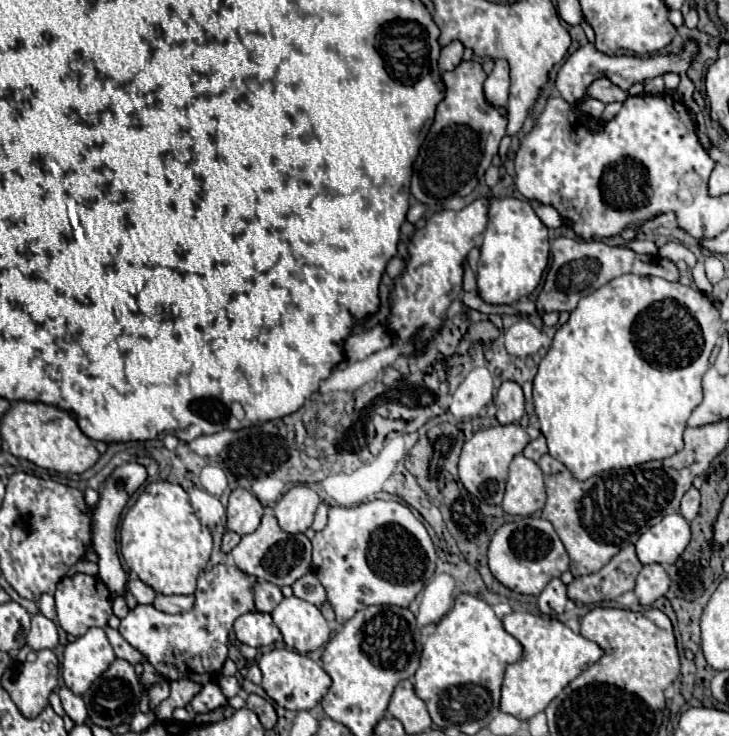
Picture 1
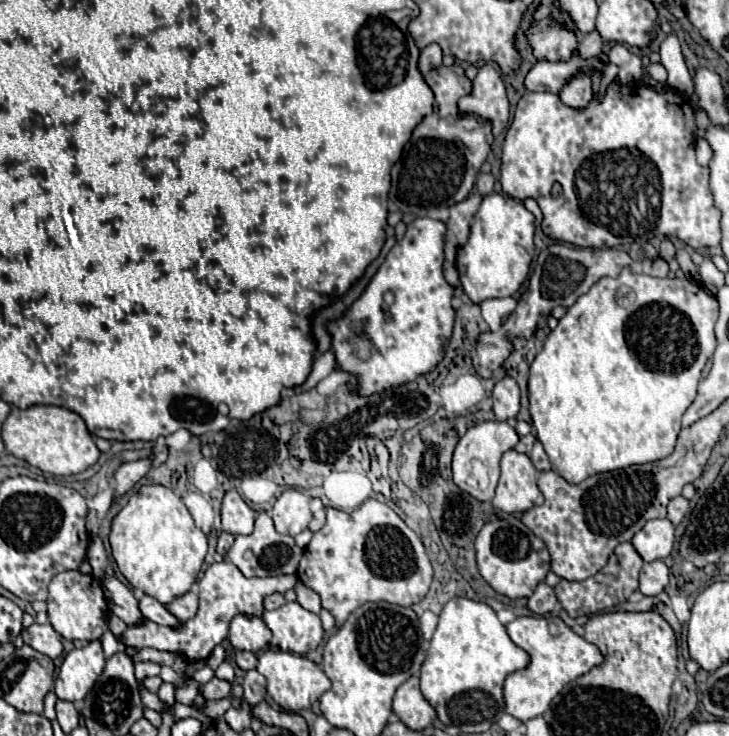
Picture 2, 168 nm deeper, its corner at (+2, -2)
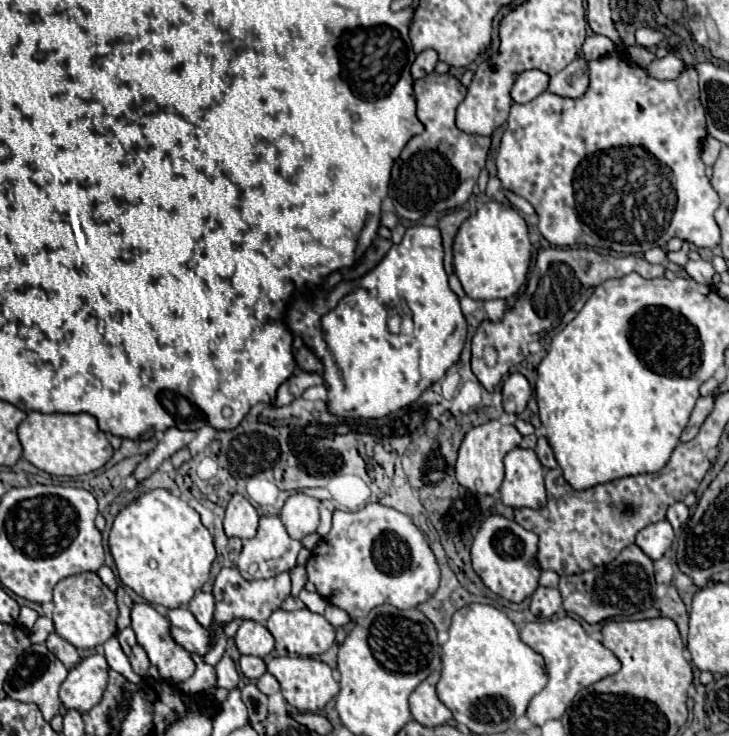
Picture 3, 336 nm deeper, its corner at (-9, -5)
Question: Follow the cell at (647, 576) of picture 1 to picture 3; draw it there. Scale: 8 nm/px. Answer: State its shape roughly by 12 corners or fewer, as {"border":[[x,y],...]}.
{"border":[[670,558],[654,562],[658,584],[670,584],[674,576],[674,564]]}

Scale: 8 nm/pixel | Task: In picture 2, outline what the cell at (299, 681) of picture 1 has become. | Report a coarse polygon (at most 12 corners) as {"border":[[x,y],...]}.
{"border":[[261,651],[269,697],[297,713],[331,687],[303,655]]}

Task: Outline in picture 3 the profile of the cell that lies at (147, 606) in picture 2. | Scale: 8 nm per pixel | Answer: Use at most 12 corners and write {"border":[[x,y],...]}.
{"border":[[184,608],[168,610],[174,640],[190,654],[212,650],[210,632]]}

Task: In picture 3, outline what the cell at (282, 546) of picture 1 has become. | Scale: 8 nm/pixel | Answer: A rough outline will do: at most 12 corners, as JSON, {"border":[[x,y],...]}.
{"border":[[262,516],[236,560],[250,582],[290,572],[302,542]]}

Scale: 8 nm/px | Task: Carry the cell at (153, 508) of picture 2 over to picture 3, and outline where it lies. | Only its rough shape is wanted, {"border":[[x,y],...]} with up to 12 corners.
{"border":[[168,490],[122,508],[108,546],[122,584],[186,608],[212,536]]}

